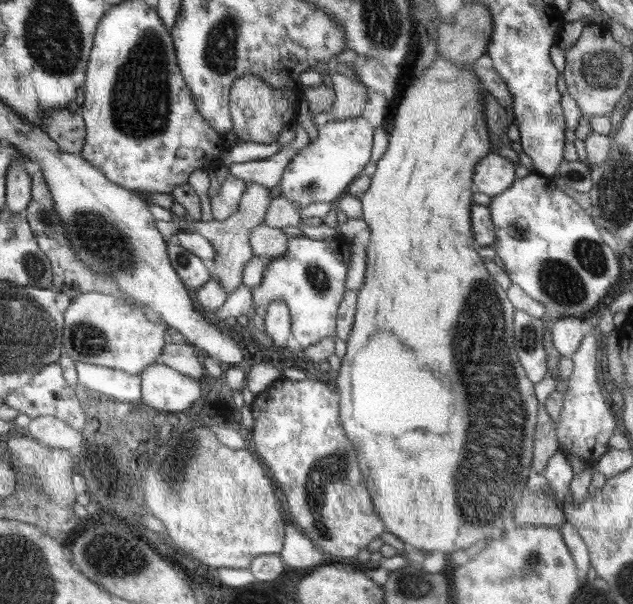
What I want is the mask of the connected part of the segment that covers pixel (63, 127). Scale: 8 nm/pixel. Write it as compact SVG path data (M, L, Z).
M51 110L43 116L42 130L56 141L62 152L80 154L86 137L85 122L79 112Z

